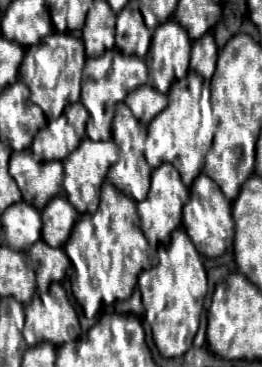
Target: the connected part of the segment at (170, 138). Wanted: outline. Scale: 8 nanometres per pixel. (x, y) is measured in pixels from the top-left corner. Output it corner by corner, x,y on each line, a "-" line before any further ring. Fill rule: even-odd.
177,80
167,96
169,96
167,108
163,112
159,112
149,124
145,158
151,168
161,166
163,162
173,164
181,172
183,184
191,186
191,182
199,176
203,162
205,162
205,148
203,148
203,144
197,144
197,130
201,124
199,102
195,102
191,98
191,94
187,90
187,80

